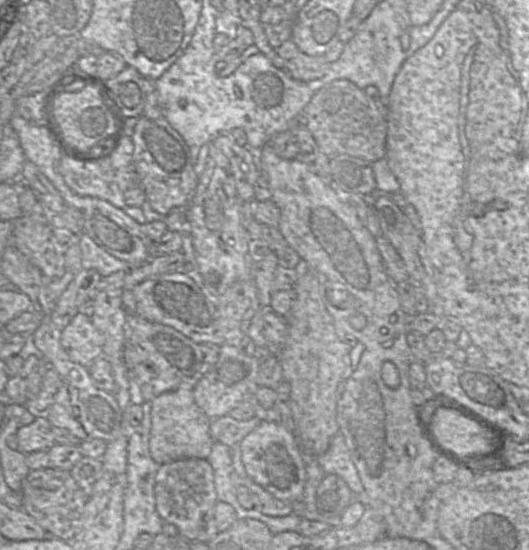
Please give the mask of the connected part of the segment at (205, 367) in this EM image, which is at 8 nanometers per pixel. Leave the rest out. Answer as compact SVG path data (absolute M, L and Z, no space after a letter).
M127 315L127 338L124 362L130 369L129 379L140 387L144 401L180 388L193 389L218 360L218 346L199 344L170 326L155 323L138 315Z

